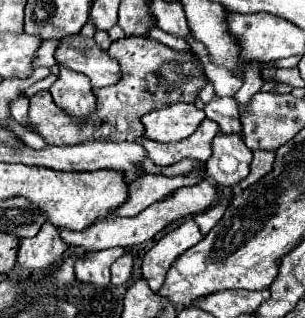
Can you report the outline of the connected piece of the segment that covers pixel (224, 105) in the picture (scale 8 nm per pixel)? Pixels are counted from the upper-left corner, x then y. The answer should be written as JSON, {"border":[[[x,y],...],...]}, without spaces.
{"border":[[[217,97],[211,103],[207,103],[203,111],[211,121],[215,121],[221,127],[223,133],[243,135],[239,121],[239,105],[231,97]]]}

